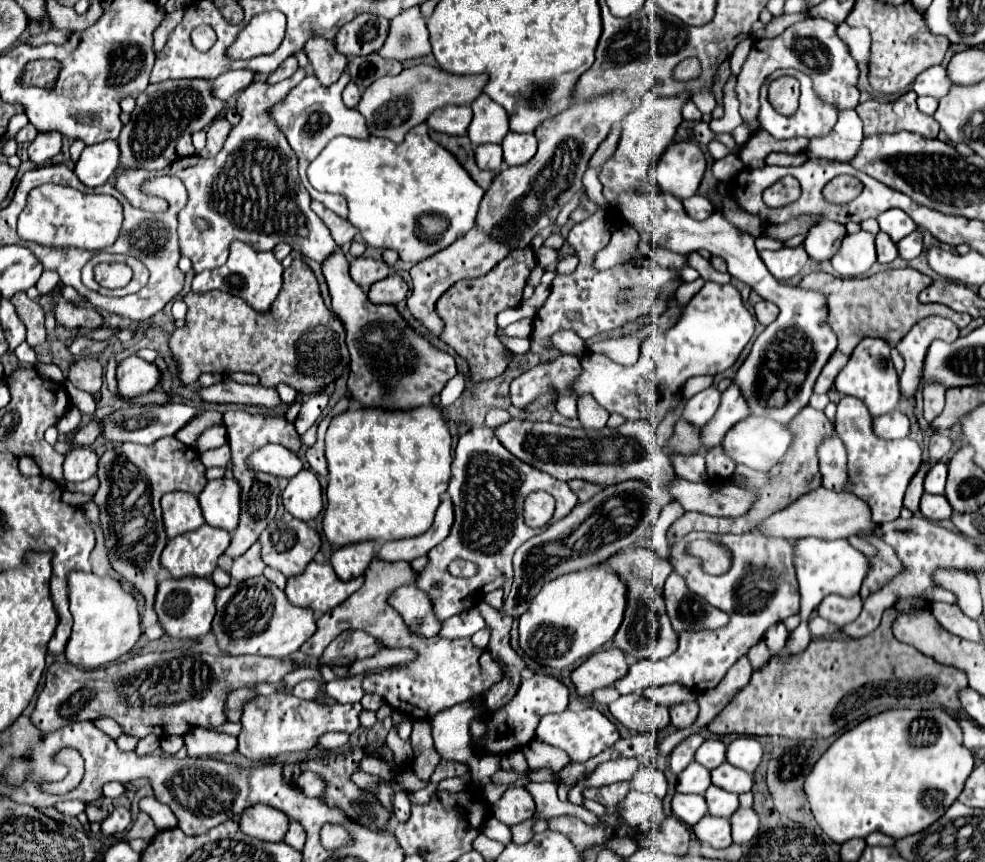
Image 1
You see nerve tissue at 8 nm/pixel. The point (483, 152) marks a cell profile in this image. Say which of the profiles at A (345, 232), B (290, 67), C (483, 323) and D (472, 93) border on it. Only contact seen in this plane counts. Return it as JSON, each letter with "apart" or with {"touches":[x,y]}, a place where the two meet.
{"A":"apart","B":"apart","C":"apart","D":"apart"}

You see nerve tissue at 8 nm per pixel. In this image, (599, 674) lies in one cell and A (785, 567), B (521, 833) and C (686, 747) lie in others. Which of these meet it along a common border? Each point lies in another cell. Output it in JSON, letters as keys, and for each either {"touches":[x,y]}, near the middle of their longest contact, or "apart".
{"A":{"touches":[624,675]},"B":"apart","C":"apart"}

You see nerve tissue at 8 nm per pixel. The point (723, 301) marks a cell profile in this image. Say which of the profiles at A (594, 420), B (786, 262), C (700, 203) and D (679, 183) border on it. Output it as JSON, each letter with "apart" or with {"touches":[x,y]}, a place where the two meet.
{"A":{"touches":[595,401]},"B":"apart","C":"apart","D":"apart"}

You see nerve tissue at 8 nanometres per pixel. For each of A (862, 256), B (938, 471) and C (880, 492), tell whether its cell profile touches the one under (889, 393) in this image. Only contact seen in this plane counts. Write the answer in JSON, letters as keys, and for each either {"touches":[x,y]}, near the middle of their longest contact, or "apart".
{"A":"apart","B":"apart","C":{"touches":[862,402]}}

